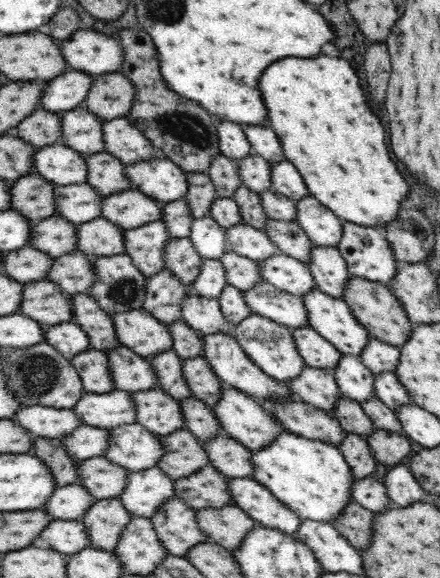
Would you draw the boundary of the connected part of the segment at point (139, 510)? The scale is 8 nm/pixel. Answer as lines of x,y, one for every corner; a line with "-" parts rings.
157,467
128,472
127,484
119,499
131,514
149,519
163,502
176,496
173,484
174,481

